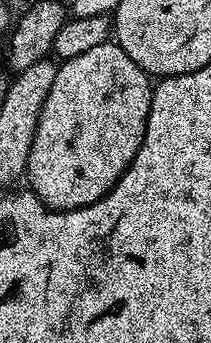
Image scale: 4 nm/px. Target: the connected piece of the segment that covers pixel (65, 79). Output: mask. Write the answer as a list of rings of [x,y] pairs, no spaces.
[[[112,40],[57,65],[26,171],[27,185],[49,210],[77,210],[112,191],[142,144],[153,85],[153,79]]]

